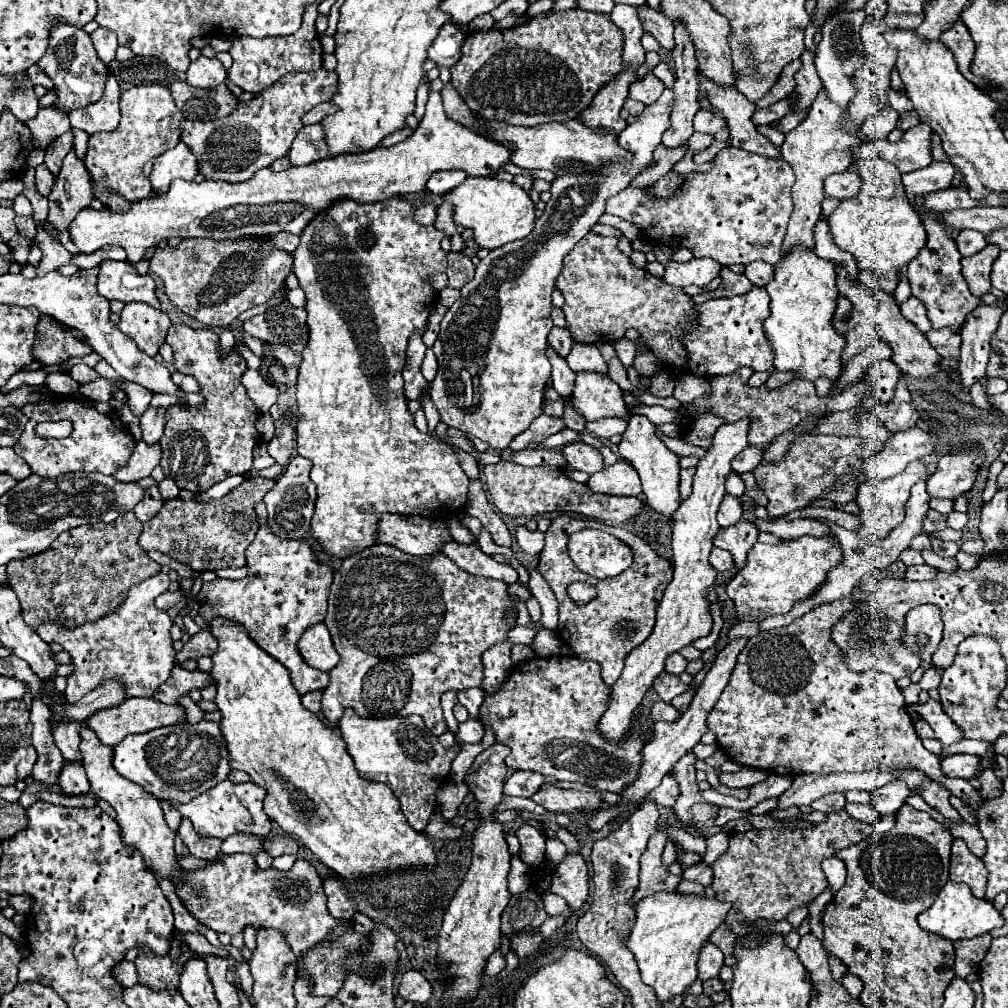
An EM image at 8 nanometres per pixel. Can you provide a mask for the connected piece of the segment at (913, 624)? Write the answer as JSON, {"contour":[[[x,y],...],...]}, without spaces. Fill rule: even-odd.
{"contour":[[[920,605],[914,607],[908,615],[906,615],[906,625],[904,625],[904,633],[906,633],[906,647],[912,649],[914,653],[920,655],[922,669],[930,669],[930,659],[932,653],[936,651],[940,639],[942,639],[942,619],[940,619],[940,609],[936,605]],[[916,635],[926,635],[928,643],[924,647],[920,647],[916,643]]]}

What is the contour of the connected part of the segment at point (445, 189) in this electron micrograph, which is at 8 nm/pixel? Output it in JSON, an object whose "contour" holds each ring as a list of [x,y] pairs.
{"contour":[[[450,169],[450,171],[438,171],[430,177],[430,181],[426,183],[428,191],[432,191],[434,195],[446,195],[450,193],[454,187],[458,187],[468,175],[460,169]]]}

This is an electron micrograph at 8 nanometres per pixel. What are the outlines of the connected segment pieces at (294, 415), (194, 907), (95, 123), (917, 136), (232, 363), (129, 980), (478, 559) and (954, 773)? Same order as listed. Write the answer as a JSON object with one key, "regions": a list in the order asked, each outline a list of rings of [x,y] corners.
{"regions":[[[[286,369],[278,383],[286,383],[288,391],[278,395],[276,405],[270,407],[270,415],[276,425],[276,435],[268,443],[268,453],[276,459],[278,465],[286,467],[294,455],[296,449],[296,425],[298,425],[298,409],[296,409],[296,379],[298,379],[298,369]]],[[[222,853],[204,869],[184,871],[176,895],[194,919],[216,933],[236,935],[248,925],[254,929],[268,927],[280,931],[296,957],[328,935],[342,935],[354,927],[350,921],[338,921],[328,915],[322,877],[306,859],[298,859],[290,871],[278,871],[274,867],[260,869],[252,855]]],[[[110,75],[102,99],[96,101],[92,107],[72,111],[70,125],[74,129],[82,129],[86,133],[114,131],[118,127],[118,121],[120,121],[118,101],[120,101],[120,87],[118,87],[114,75]]],[[[920,123],[912,127],[908,133],[904,133],[904,137],[896,143],[890,141],[864,143],[852,149],[852,155],[854,159],[874,159],[874,157],[888,159],[900,169],[900,173],[918,171],[932,163],[932,127]]],[[[172,325],[166,343],[174,349],[176,369],[192,375],[200,383],[200,393],[206,397],[206,405],[192,407],[192,411],[184,411],[176,405],[168,407],[164,435],[160,439],[160,445],[164,447],[160,467],[180,489],[200,493],[230,475],[244,475],[252,469],[252,449],[260,441],[254,427],[258,409],[240,383],[240,377],[246,371],[244,359],[234,349],[228,357],[222,357],[220,341],[214,331]]],[[[122,961],[112,969],[114,979],[122,985],[122,987],[132,987],[138,983],[138,975],[136,975],[136,967],[132,961]]],[[[456,541],[444,543],[442,553],[446,553],[460,569],[470,575],[482,575],[486,579],[498,579],[508,585],[518,581],[518,573],[508,563],[498,563],[490,555],[482,553],[478,545],[460,545]]],[[[952,755],[940,761],[942,773],[946,777],[960,777],[960,779],[972,779],[974,773],[980,769],[980,757],[976,755]]]]}

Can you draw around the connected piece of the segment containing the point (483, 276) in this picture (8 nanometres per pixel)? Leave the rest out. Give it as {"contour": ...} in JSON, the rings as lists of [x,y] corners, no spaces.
{"contour":[[[664,89],[658,101],[648,105],[634,123],[618,135],[618,143],[622,149],[630,151],[630,159],[614,159],[608,165],[598,167],[592,173],[582,175],[562,175],[552,183],[552,199],[546,203],[544,215],[536,221],[536,231],[528,235],[528,239],[506,243],[504,247],[492,249],[488,257],[480,261],[476,267],[476,275],[460,289],[460,299],[448,309],[442,319],[442,329],[434,343],[434,353],[438,359],[438,373],[430,385],[430,397],[436,409],[442,415],[442,421],[448,427],[456,427],[464,433],[472,433],[478,439],[486,441],[492,449],[506,449],[510,441],[528,429],[528,425],[540,415],[544,389],[550,379],[550,361],[546,357],[546,337],[550,333],[552,305],[550,297],[554,291],[554,281],[562,269],[562,259],[570,253],[570,249],[598,223],[598,219],[606,211],[606,201],[624,191],[636,175],[640,175],[646,165],[652,161],[654,149],[660,145],[662,133],[670,127],[674,91]]]}

